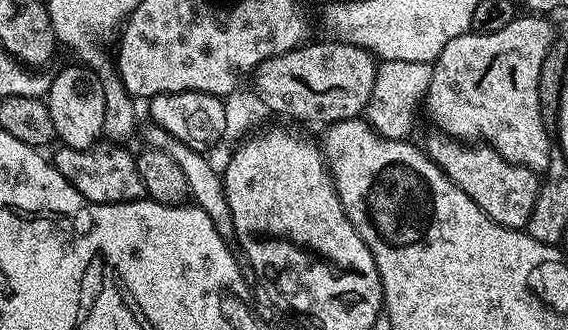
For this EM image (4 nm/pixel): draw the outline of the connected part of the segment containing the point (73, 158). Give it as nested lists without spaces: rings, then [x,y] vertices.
[[[98,142],[91,148],[61,146],[58,149],[58,152],[51,156],[51,163],[55,166],[55,170],[59,170],[59,174],[63,174],[63,178],[67,178],[67,182],[75,186],[75,190],[79,190],[79,194],[83,194],[83,198],[87,198],[93,204],[122,204],[132,200],[146,199],[143,178],[139,178],[136,155],[132,151],[129,153],[128,147],[112,142]]]

